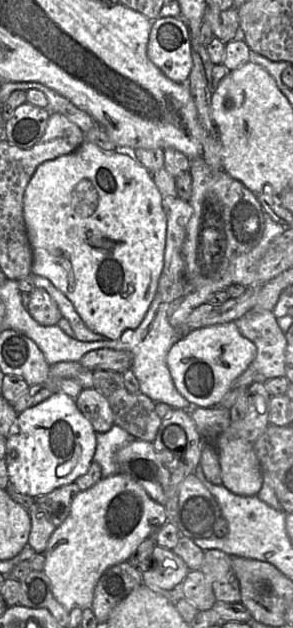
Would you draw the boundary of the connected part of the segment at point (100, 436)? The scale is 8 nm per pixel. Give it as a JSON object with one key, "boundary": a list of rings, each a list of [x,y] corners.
{"boundary":[[[113,425],[108,432],[96,433],[93,461],[100,465],[103,478],[121,473],[116,461],[116,452],[133,440],[135,438],[117,425]]]}

